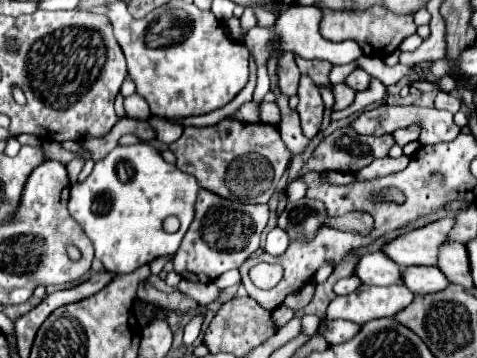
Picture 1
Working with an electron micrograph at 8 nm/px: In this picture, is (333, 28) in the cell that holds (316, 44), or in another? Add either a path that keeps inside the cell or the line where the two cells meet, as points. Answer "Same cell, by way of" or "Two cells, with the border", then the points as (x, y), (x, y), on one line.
Two cells, with the border (322, 10), (323, 17), (319, 26), (320, 33), (326, 39), (333, 42), (356, 41), (363, 54)

